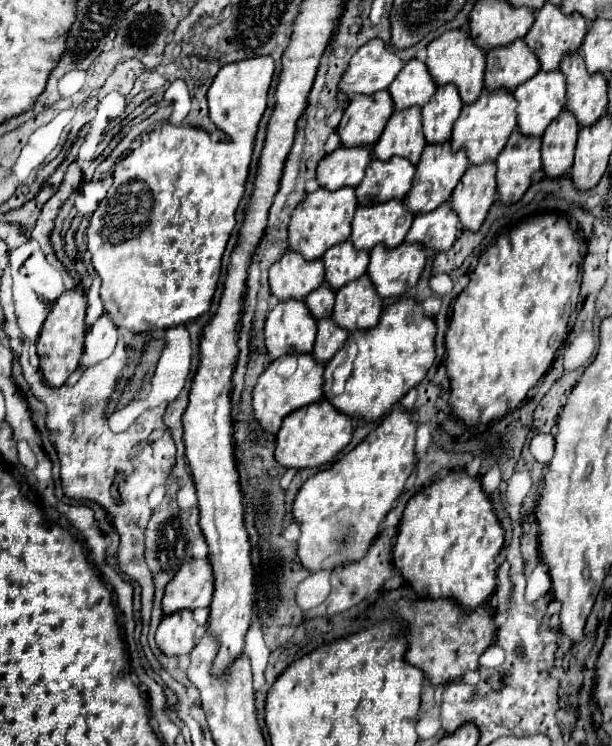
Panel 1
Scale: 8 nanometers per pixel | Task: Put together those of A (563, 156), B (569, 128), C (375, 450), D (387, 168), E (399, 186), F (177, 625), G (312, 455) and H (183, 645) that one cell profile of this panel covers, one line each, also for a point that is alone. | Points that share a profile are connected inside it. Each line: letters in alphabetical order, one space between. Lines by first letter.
A B
C
D E
F H
G

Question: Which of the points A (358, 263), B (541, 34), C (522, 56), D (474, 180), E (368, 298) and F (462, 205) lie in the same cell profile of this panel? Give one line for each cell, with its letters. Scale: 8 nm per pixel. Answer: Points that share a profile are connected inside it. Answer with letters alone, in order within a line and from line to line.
A
B
C
D F
E

